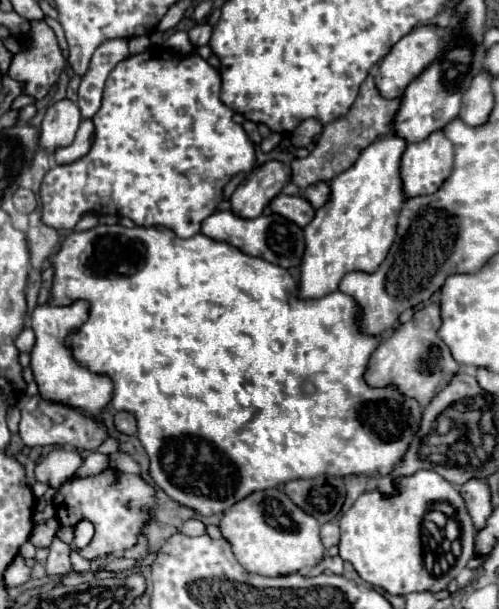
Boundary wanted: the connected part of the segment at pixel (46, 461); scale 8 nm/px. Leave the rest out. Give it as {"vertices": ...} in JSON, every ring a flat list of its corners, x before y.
{"vertices":[[59,447,49,451,47,457,41,459,41,463,35,467,35,477,37,481,57,489,65,481,69,481,81,465,83,465,83,457,79,453]]}

